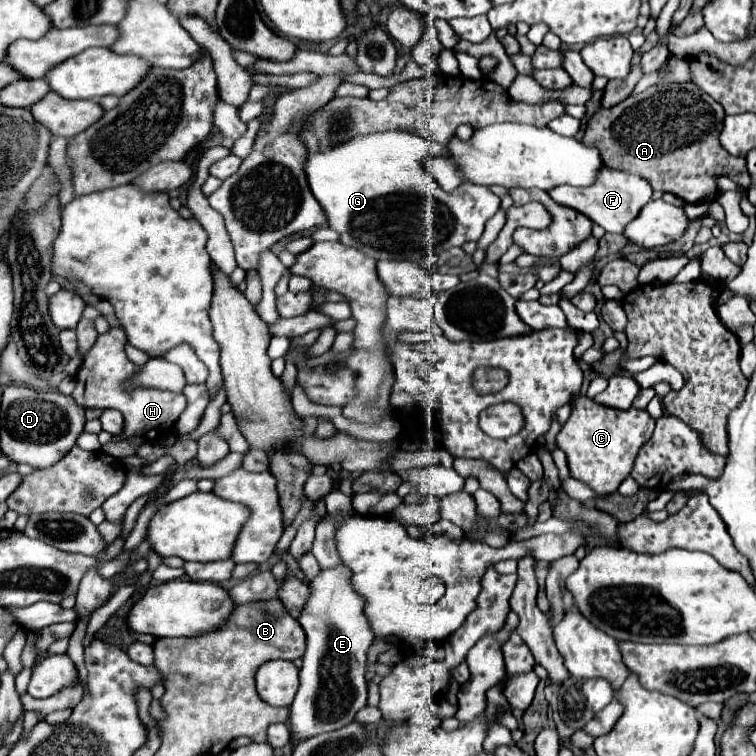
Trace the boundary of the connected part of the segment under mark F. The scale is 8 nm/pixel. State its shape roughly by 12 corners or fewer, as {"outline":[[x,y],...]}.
{"outline":[[598,170],[592,186],[548,190],[554,202],[622,234],[652,188],[644,178]]}

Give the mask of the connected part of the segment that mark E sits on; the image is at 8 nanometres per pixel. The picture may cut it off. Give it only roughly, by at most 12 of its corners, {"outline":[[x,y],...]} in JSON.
{"outline":[[348,566],[322,570],[306,632],[292,742],[366,706],[374,634]]}

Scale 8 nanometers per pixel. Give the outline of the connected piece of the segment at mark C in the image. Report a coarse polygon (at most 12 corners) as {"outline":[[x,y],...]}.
{"outline":[[574,394],[556,436],[572,478],[612,494],[652,436],[646,410]]}

